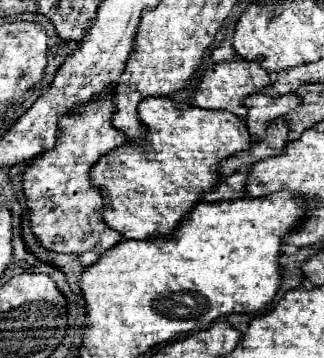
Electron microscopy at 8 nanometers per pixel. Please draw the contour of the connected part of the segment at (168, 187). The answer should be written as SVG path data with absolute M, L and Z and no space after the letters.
M150 98L140 102L138 116L144 120L148 130L148 138L144 146L124 144L122 148L112 150L102 156L100 162L92 170L92 182L104 196L104 222L122 232L126 238L146 240L150 236L172 236L178 224L186 218L188 212L202 200L206 192L212 192L222 182L218 174L218 166L224 158L248 150L252 146L250 132L242 118L232 116L232 112L220 110L204 110L192 104L174 102L170 98Z

